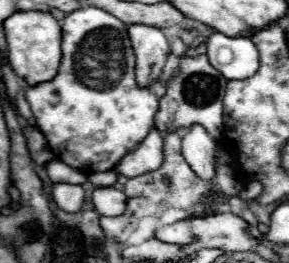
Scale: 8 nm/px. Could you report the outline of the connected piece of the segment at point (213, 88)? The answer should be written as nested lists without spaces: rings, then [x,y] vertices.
[[[205,54],[179,58],[179,74],[167,84],[167,94],[159,100],[159,112],[155,118],[155,128],[161,132],[173,132],[181,126],[201,124],[215,140],[221,136],[223,128],[223,96],[225,96],[227,78],[219,74],[209,64]]]

